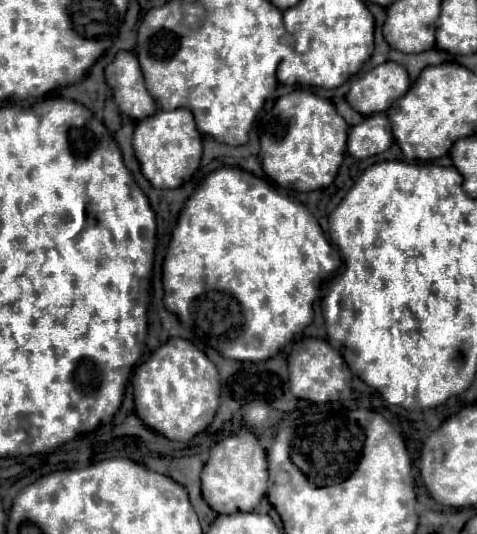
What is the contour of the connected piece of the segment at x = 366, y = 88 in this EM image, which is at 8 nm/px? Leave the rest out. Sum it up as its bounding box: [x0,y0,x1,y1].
[347,62,411,116]

